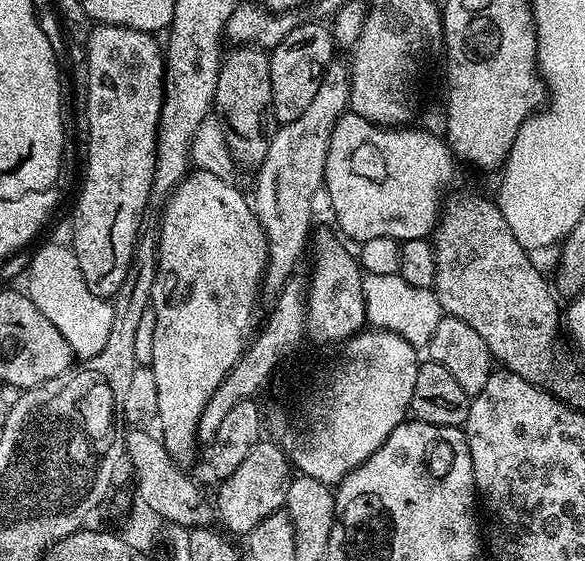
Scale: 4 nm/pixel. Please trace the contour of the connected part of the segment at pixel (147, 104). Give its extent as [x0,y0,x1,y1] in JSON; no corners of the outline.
[70,23,165,300]

